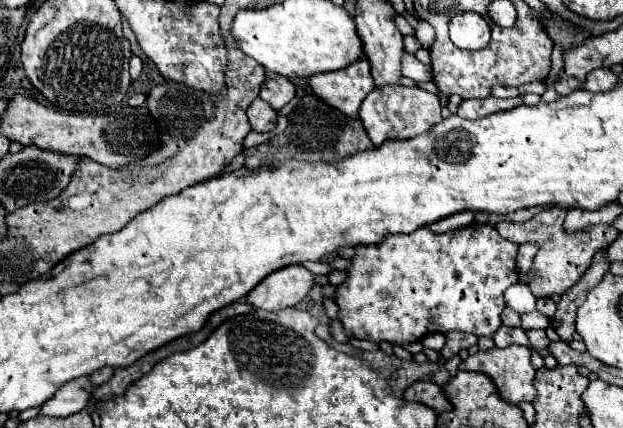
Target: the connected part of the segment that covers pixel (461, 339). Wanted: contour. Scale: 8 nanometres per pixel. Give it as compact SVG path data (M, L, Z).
M446 331L444 337L446 337L446 343L440 354L445 360L450 359L452 355L456 355L460 349L468 349L470 345L474 345L478 341L476 335L470 335L470 333L464 333L464 331Z

